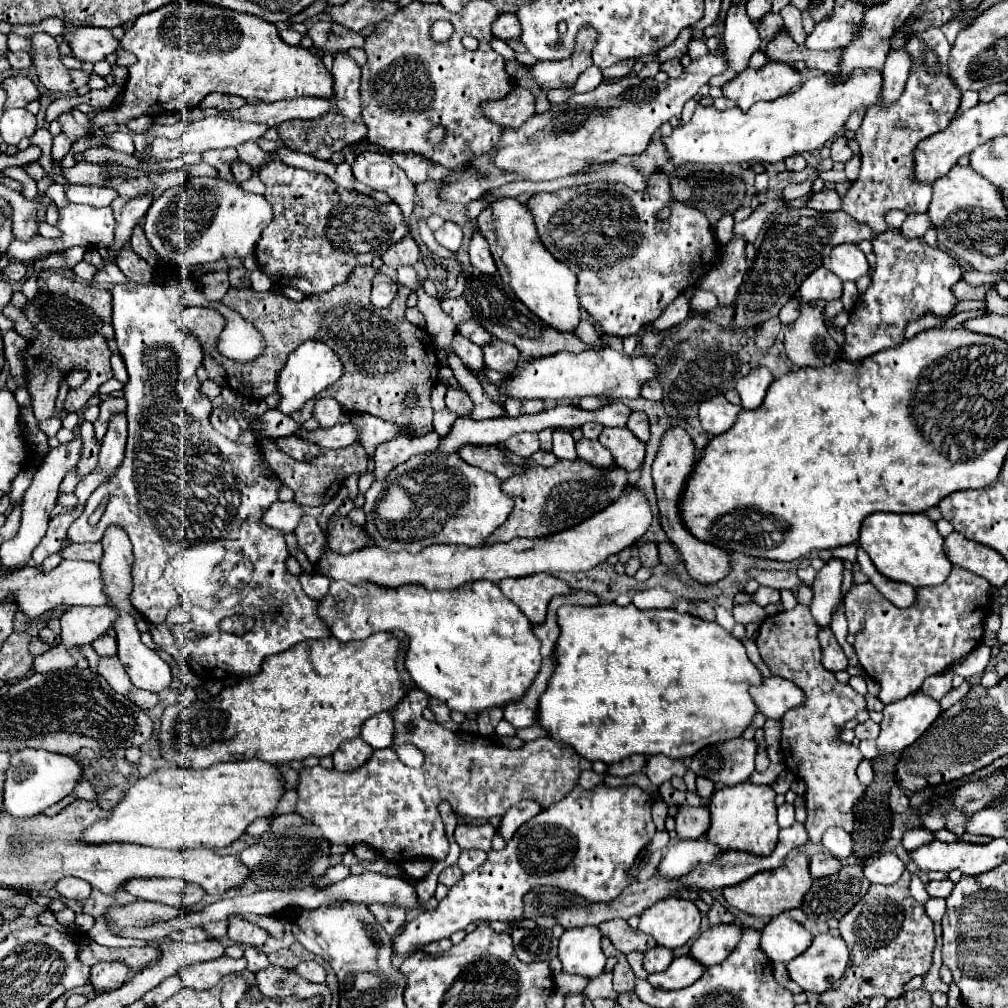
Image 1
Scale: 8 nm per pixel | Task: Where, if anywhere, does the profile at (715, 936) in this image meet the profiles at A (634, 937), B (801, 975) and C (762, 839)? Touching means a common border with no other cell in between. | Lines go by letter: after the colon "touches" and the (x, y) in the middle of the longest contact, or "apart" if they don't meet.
A: apart
B: apart
C: apart

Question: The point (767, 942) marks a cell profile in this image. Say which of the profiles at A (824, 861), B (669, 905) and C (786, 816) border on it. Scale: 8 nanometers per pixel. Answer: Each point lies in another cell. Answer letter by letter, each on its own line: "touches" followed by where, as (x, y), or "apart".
A: apart
B: apart
C: apart

